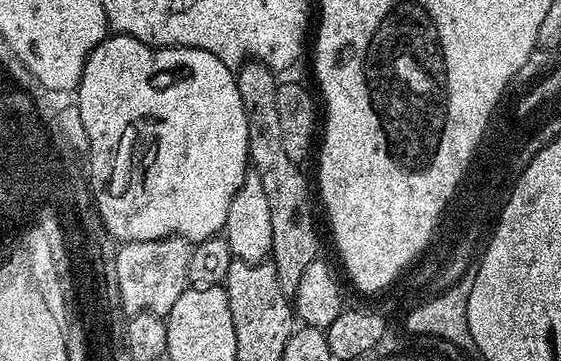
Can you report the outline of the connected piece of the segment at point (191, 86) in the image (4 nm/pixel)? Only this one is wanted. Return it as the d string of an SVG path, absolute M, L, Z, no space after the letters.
M109 34L88 55L84 72L80 78L80 118L87 137L86 150L90 153L90 166L96 172L96 200L104 219L116 235L128 235L128 239L166 239L179 237L189 241L211 239L219 236L226 225L226 213L230 213L230 201L236 190L242 185L248 161L248 122L242 97L238 93L233 68L226 66L218 57L206 53L197 47L152 47L129 35Z

